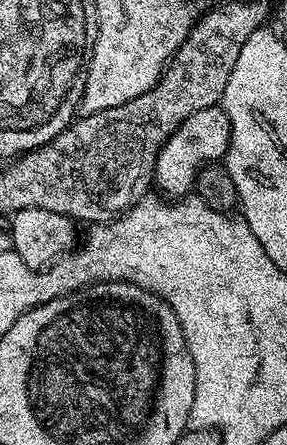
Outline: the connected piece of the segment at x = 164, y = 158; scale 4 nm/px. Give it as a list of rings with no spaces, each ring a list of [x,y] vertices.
[[[220,107],[205,108],[184,122],[164,142],[156,158],[153,183],[163,188],[161,191],[170,198],[182,198],[193,189],[198,171],[205,164],[221,161],[226,155],[226,146],[230,142],[230,130],[226,124],[228,114]]]

